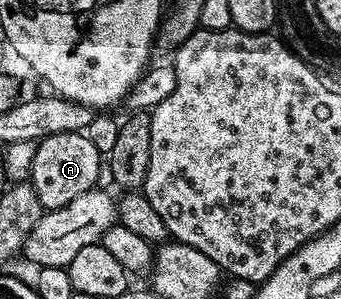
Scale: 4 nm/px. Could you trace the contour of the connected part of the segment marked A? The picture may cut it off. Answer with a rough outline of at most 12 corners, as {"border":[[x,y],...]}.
{"border":[[83,131],[36,144],[30,181],[45,210],[93,191],[100,148]]}

